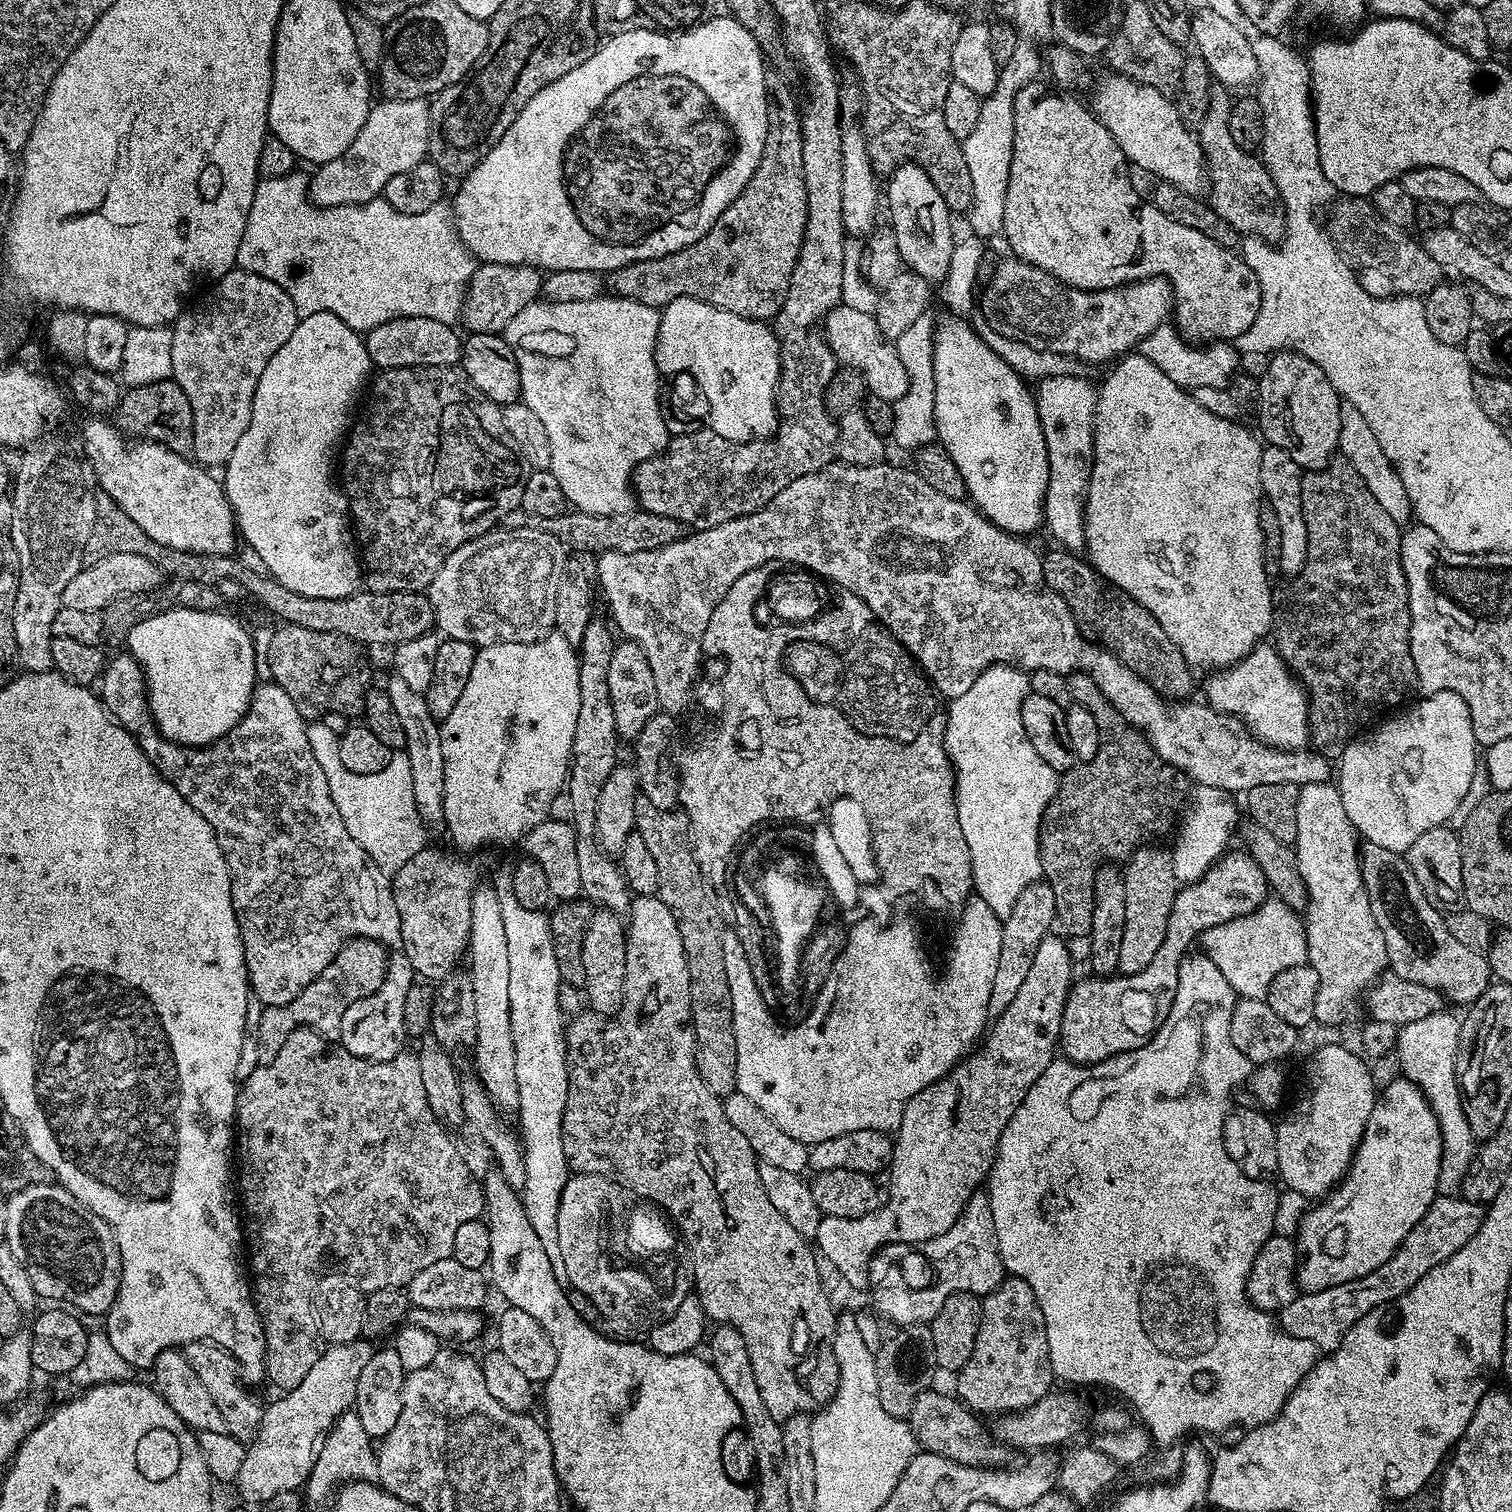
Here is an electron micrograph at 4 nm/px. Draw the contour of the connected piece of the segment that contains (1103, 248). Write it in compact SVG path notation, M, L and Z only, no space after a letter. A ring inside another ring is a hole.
M1037 78L1032 80L1026 86L1022 86L1022 90L1018 90L1018 94L1014 100L1014 154L1010 158L1010 182L1006 186L1006 218L1004 219L1004 230L1002 233L1003 239L1008 239L1008 248L1013 257L1017 260L1024 260L1030 266L1038 266L1042 270L1046 270L1046 274L1050 274L1054 278L1058 278L1063 284L1069 284L1075 288L1081 288L1082 290L1102 290L1103 288L1119 288L1121 284L1133 284L1136 280L1151 280L1154 276L1162 276L1165 280L1168 281L1172 286L1172 295L1173 297L1180 298L1184 296L1192 287L1195 286L1196 280L1228 280L1232 276L1232 300L1180 300L1177 299L1174 304L1174 324L1176 328L1179 329L1181 336L1189 342L1213 342L1213 341L1227 341L1232 342L1235 339L1242 335L1246 330L1254 324L1254 318L1258 318L1258 310L1260 309L1260 303L1262 302L1262 290L1260 289L1260 283L1258 282L1258 274L1254 274L1254 270L1250 270L1250 266L1246 266L1243 255L1236 254L1233 255L1231 251L1222 246L1218 246L1210 238L1206 238L1206 234L1202 234L1198 230L1194 230L1190 226L1182 226L1182 222L1174 222L1166 214L1162 214L1162 210L1158 210L1153 204L1145 204L1141 201L1140 196L1134 190L1134 186L1130 182L1128 177L1129 163L1128 159L1124 157L1124 151L1122 146L1118 146L1118 142L1114 142L1114 138L1110 134L1110 130L1106 130L1106 126L1102 126L1102 122L1098 119L1095 112L1092 111L1091 107L1087 103L1084 104L1080 100L1075 100L1072 96L1063 96L1063 91L1056 90L1058 92L1051 92L1046 85L1043 84L1043 79Z

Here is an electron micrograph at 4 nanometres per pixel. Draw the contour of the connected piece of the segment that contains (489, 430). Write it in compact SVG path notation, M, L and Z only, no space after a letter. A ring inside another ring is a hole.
M459 367L385 368L379 375L371 381L364 417L360 421L357 419L351 425L350 435L342 448L342 460L344 456L342 491L348 499L350 520L354 525L354 540L358 545L358 555L362 561L362 580L367 591L424 592L430 586L437 567L442 562L446 562L451 552L458 550L458 546L470 542L476 536L491 533L493 531L491 528L501 523L504 514L520 507L522 490L526 490L528 472L525 461L516 447L514 437L510 435L510 430L506 430L503 407L488 400L486 394L482 394L482 390L478 390L478 386L474 386L474 382L470 382L468 375Z

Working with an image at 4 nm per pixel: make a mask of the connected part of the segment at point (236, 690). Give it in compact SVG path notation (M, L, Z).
M167 608L165 612L155 612L130 629L126 647L144 671L144 680L148 684L148 707L152 709L156 729L165 740L187 744L190 748L203 748L234 730L248 712L252 692L258 683L253 633L244 629L234 617L227 616L224 610L207 612Z

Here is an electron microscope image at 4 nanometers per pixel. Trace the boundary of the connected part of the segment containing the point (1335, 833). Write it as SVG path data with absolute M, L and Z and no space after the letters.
M1305 784L1300 788L1298 798L1298 834L1295 849L1298 858L1298 870L1302 874L1302 882L1306 882L1308 891L1308 907L1303 913L1307 963L1318 970L1320 985L1318 998L1314 1002L1315 1023L1344 1024L1356 1012L1355 996L1365 991L1380 979L1388 968L1386 942L1382 942L1382 930L1378 930L1378 922L1374 922L1374 914L1370 910L1370 898L1366 894L1366 886L1362 882L1360 854L1362 837L1355 826L1346 818L1346 809L1342 807L1339 791L1324 792L1324 784Z

